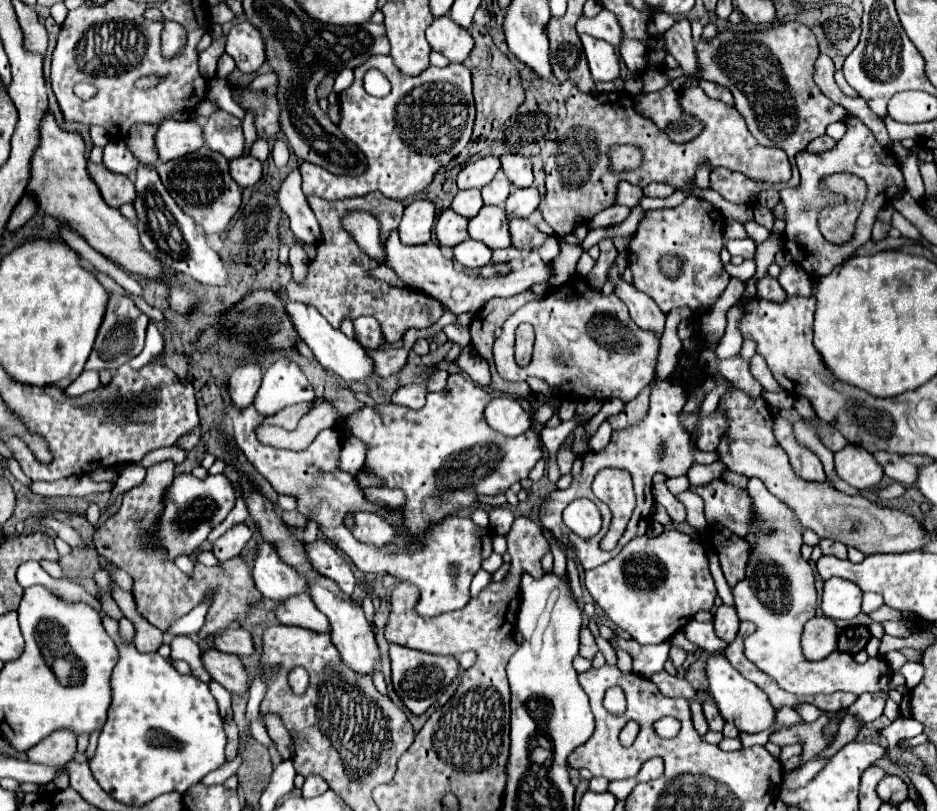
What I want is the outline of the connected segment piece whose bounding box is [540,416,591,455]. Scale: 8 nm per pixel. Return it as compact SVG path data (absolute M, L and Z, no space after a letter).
M574 416L567 422L562 422L555 428L545 427L540 432L540 438L549 453L557 454L561 443L566 437L579 425L585 424L591 417L576 417Z

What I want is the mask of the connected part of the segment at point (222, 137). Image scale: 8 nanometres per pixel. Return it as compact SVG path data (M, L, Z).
M217 110L209 116L203 126L203 138L213 152L223 154L227 160L241 156L245 148L241 120L227 114L225 110Z

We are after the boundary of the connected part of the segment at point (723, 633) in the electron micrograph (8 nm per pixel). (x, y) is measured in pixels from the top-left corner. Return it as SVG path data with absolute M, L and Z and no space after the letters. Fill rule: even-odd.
M719 606L715 612L715 634L721 640L731 642L731 640L735 640L737 630L739 630L739 618L737 618L735 608Z

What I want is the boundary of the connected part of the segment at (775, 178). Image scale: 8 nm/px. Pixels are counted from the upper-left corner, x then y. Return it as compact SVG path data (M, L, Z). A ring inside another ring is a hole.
M699 86L679 92L679 104L683 112L703 124L701 134L683 144L673 142L651 120L639 116L633 103L634 99L625 91L587 96L577 88L571 90L571 96L565 104L565 120L557 128L557 148L545 164L547 194L543 200L543 218L557 236L563 238L571 234L577 222L587 222L603 208L609 208L613 204L617 182L627 180L641 188L651 182L663 182L679 188L687 184L687 180L693 180L695 166L703 158L711 162L711 168L725 166L729 170L745 174L755 182L777 184L791 178L791 164L787 160L787 154L779 148L765 148L757 144L755 138L747 132L745 120L739 116L737 108L709 98ZM611 144L639 146L643 150L643 166L639 170L623 174L605 174L605 156Z

